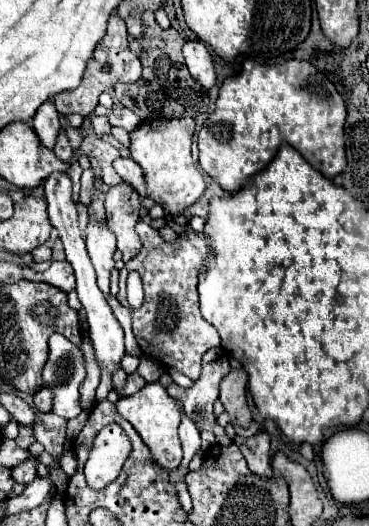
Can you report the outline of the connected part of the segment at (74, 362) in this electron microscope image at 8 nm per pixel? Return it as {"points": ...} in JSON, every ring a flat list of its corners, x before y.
{"points":[[55,333,49,339,49,361,43,369,43,381,55,393,53,413,73,419,81,413,79,387,85,379,85,359,77,345]]}

